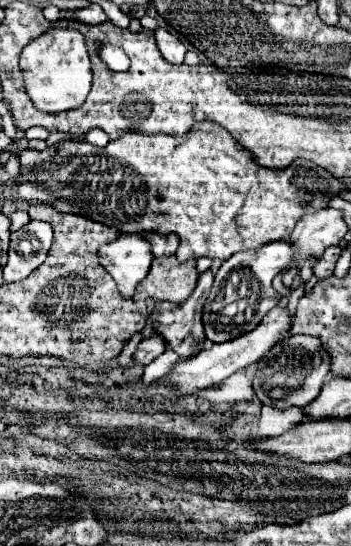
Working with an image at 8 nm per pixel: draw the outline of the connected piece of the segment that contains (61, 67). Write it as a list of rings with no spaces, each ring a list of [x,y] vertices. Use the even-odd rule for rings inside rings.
[[[70,28],[48,30],[40,38],[32,40],[22,50],[20,68],[24,72],[26,92],[32,98],[34,106],[42,112],[48,112],[48,114],[74,110],[74,108],[82,106],[88,92],[90,92],[90,86],[92,86],[92,70],[90,70],[90,60],[88,60],[84,36],[76,30],[70,30]]]

